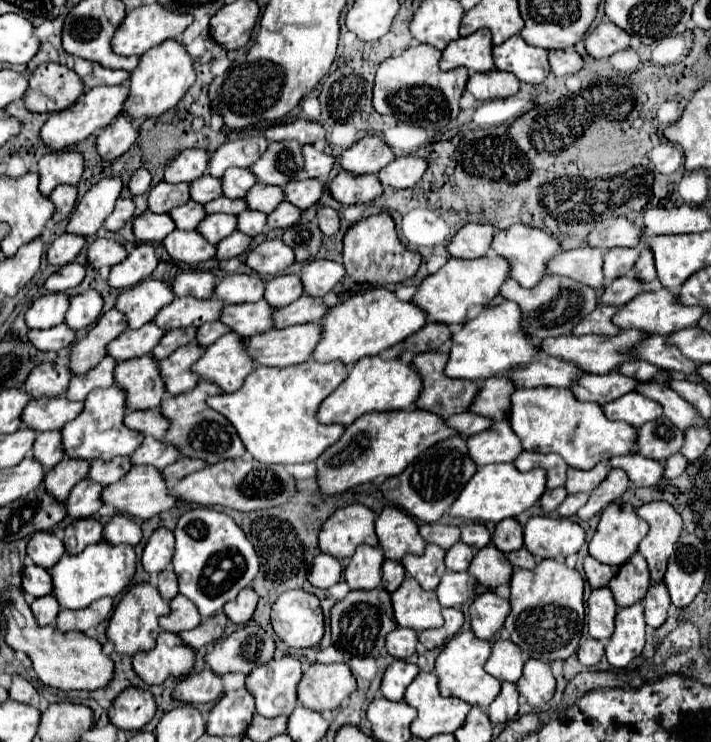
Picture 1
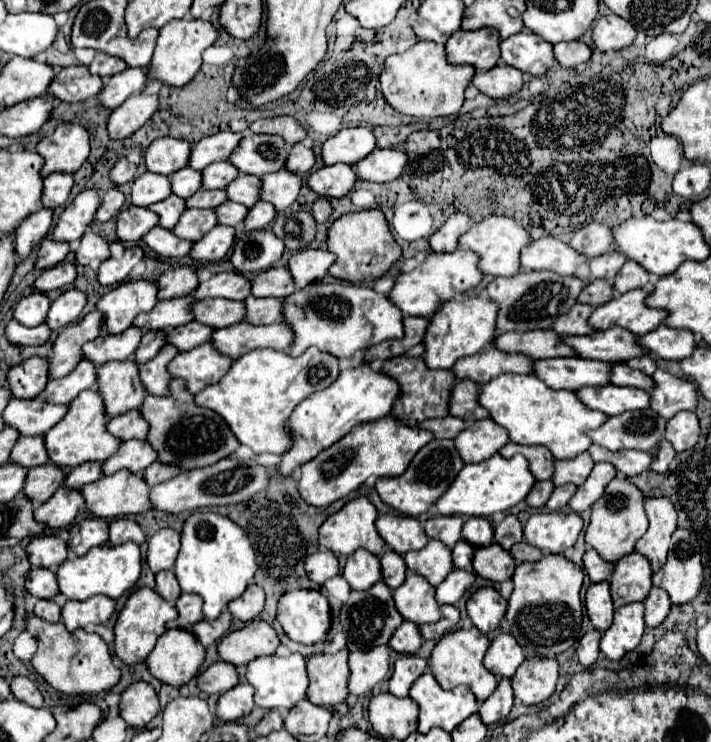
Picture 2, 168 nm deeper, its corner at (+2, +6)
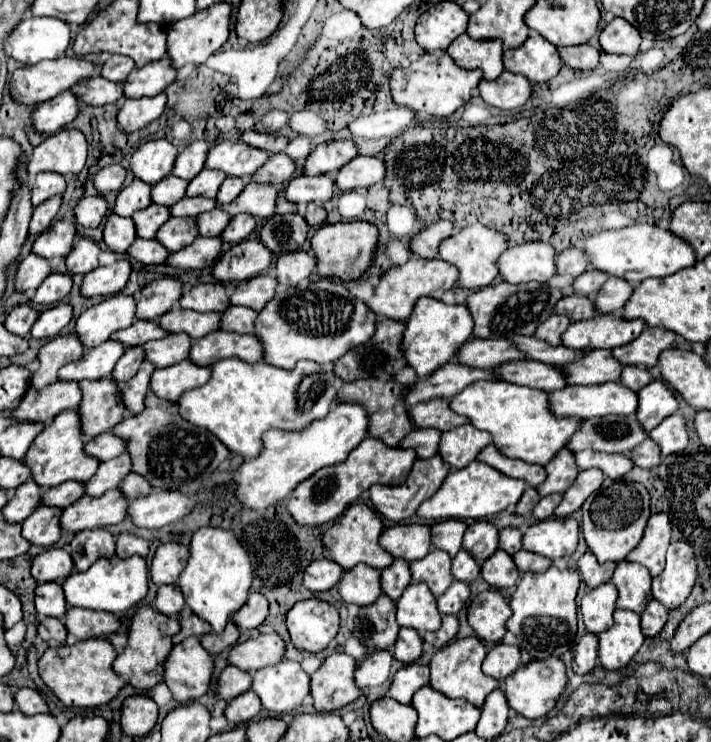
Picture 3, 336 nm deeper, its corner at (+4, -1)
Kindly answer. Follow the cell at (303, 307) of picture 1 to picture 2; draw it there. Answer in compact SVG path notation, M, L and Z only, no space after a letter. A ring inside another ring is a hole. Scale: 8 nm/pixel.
M246 297L246 321L250 325L270 325L282 321L282 301L280 299L258 299Z

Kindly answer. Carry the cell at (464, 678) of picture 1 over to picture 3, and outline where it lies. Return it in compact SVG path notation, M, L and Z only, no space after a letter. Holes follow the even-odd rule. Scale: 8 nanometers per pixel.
M476 636L470 638L458 638L452 640L450 644L446 644L444 648L440 648L432 660L430 660L430 686L438 692L442 692L444 696L450 698L466 698L468 702L472 702L476 708L480 708L486 700L486 696L498 688L498 682L494 678L488 678L480 666L486 658L486 650L482 646L482 642Z

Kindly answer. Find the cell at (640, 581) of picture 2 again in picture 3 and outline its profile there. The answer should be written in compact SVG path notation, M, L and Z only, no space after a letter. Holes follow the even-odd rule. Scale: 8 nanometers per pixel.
M624 560L616 566L612 582L618 588L618 600L616 600L618 608L626 608L638 614L644 612L646 604L650 602L650 584L652 584L648 568Z

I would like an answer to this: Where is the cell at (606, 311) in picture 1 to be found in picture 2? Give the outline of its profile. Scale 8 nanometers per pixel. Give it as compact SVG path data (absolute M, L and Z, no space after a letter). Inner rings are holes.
M576 303L574 309L570 309L570 313L558 317L558 321L554 321L554 325L550 327L552 331L556 331L558 335L588 335L594 333L594 329L588 325L588 315L594 311L592 305L582 305Z

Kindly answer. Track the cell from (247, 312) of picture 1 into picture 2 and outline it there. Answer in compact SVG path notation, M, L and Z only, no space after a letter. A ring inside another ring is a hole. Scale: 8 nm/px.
M202 299L194 303L192 313L196 321L202 321L212 329L222 329L244 321L244 303L226 299Z

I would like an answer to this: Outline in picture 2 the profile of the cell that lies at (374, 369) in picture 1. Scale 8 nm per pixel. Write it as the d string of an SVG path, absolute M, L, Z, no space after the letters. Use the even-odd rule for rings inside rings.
M360 365L356 369L342 371L338 379L328 387L322 389L308 399L304 399L294 413L288 417L288 433L292 437L292 447L280 455L278 475L288 477L298 465L314 459L322 449L328 449L336 441L340 441L354 425L378 421L390 415L392 405L398 397L398 383L384 375L382 371L372 371L368 365Z

